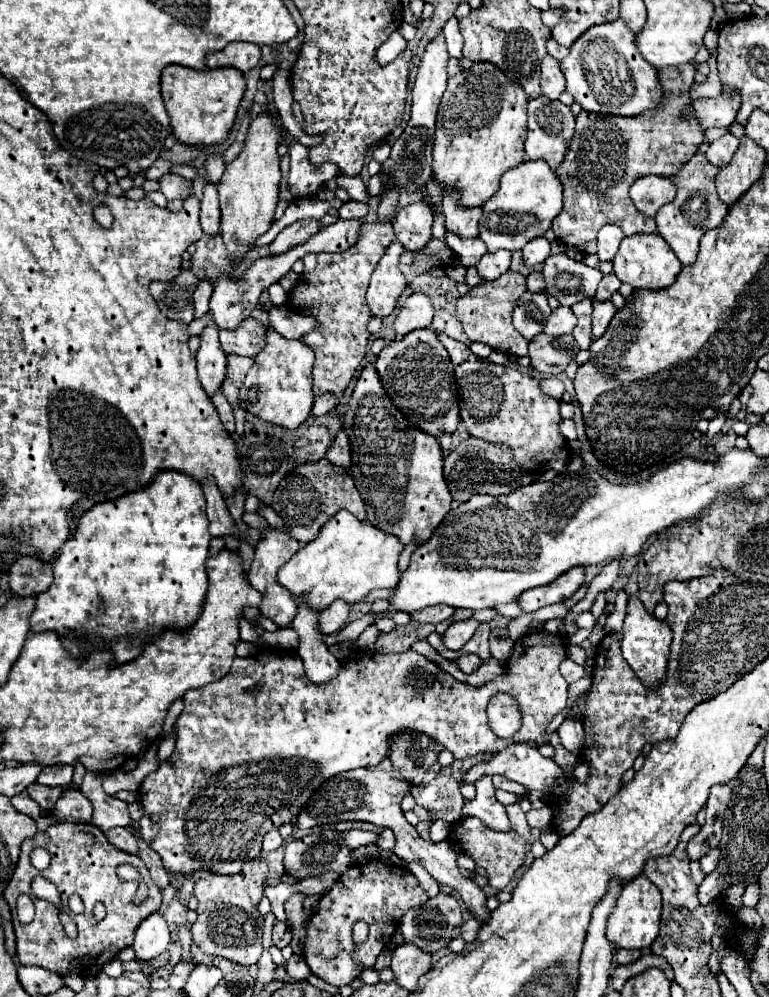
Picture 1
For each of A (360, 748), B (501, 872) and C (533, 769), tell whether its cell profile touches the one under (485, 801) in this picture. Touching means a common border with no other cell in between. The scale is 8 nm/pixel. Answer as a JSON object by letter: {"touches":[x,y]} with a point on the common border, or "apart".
{"A":"apart","B":{"touches":[485,824]},"C":{"touches":[482,777]}}

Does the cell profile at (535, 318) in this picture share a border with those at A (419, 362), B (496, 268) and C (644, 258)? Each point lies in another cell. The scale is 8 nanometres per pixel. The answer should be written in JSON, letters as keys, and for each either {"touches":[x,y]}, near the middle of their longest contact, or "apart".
{"A":"apart","B":"apart","C":"apart"}

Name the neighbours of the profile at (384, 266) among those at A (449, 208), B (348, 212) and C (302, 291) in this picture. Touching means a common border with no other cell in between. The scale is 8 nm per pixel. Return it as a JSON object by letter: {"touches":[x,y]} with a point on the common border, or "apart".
{"A":"apart","B":"apart","C":{"touches":[370,277]}}

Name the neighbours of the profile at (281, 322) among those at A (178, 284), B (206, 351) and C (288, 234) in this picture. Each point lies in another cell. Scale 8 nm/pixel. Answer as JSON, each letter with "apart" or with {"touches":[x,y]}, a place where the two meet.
{"A":"apart","B":"apart","C":"apart"}

